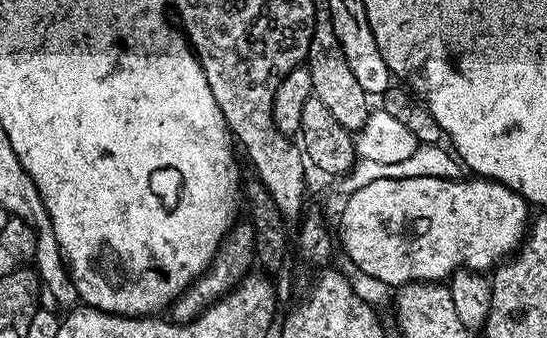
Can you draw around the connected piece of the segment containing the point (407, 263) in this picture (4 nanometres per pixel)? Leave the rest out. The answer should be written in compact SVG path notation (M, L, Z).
M409 177L408 179L378 179L369 181L363 189L346 196L343 224L337 233L337 243L351 263L363 275L388 283L398 289L405 283L438 283L450 280L460 269L471 273L487 273L519 250L529 230L529 204L523 196L503 183L482 177Z

